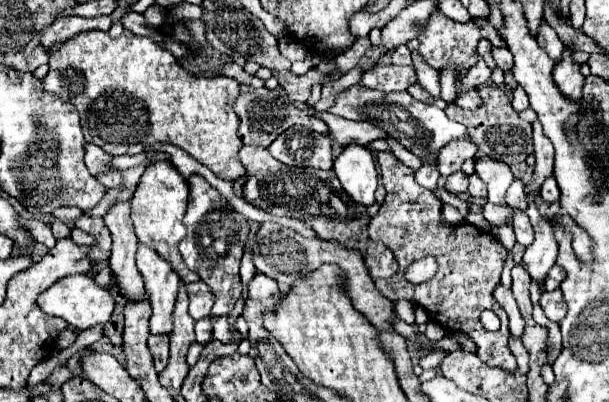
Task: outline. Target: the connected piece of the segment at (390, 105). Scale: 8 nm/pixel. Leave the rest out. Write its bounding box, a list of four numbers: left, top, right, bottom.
[328,84,470,190]

